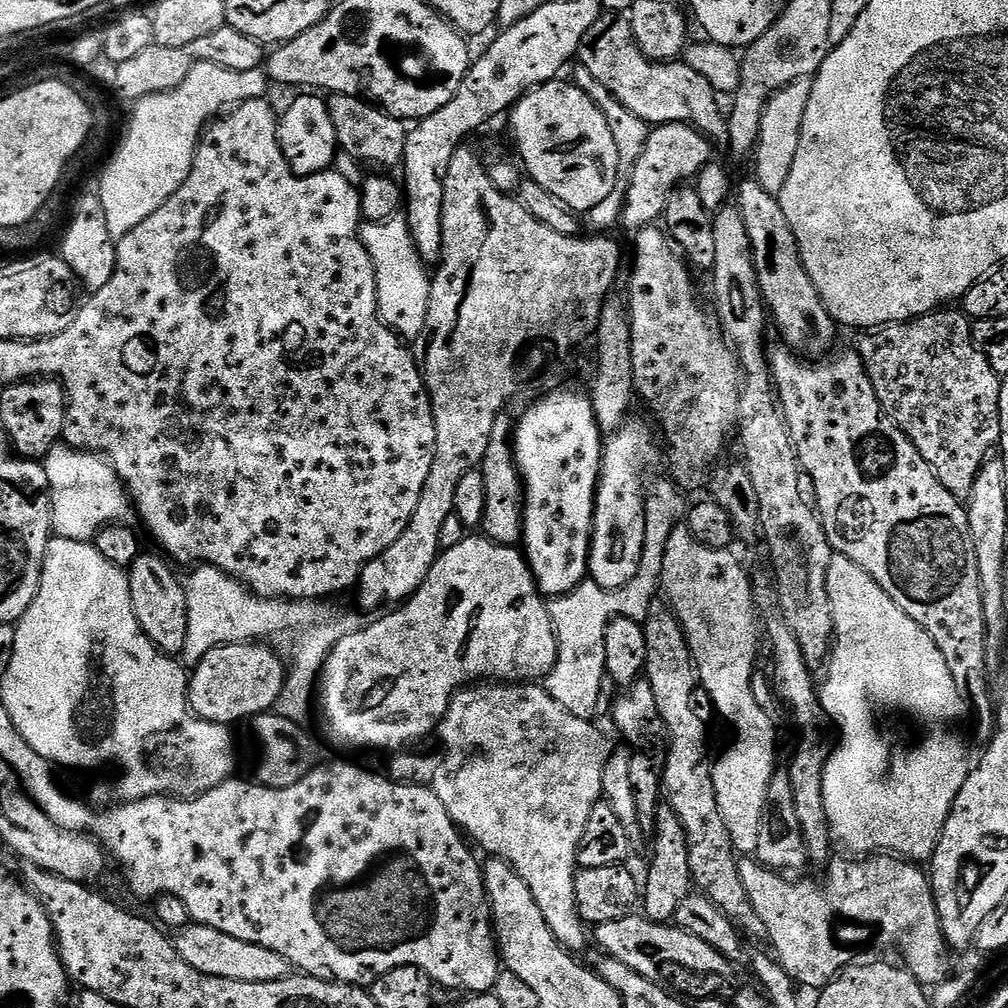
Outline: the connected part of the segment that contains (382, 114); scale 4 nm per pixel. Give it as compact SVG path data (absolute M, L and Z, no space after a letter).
M331 93L327 97L330 110L330 122L334 122L336 143L348 156L356 160L365 160L368 164L381 164L381 169L399 169L404 163L406 138L410 131L405 121L398 120L389 112L359 96Z

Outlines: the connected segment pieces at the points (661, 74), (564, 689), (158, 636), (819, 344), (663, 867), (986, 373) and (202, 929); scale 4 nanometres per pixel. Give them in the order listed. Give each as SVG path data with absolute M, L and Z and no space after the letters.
M604 12L586 30L578 53L579 67L590 70L618 102L630 114L642 118L649 126L657 124L691 124L713 145L724 146L728 142L728 117L720 109L716 88L705 73L688 62L661 62L642 54L640 43L634 38L632 21L619 12Z
M644 520L644 545L638 574L634 574L626 586L603 588L595 584L595 579L589 578L566 595L547 601L552 629L556 635L558 658L554 670L550 670L546 677L546 687L550 698L554 698L562 710L570 710L574 718L592 720L599 710L600 691L606 685L606 626L615 616L644 621L652 600L657 599L664 575L666 546L676 527L672 520Z
M141 554L132 563L131 568L127 569L130 598L134 606L134 614L140 623L140 629L147 634L152 645L161 653L180 654L186 646L186 626L188 625L186 594L181 577L178 578L172 573L171 566L173 565L163 555L160 556Z
M748 178L737 188L735 185L734 203L742 214L746 238L750 238L752 265L756 268L760 296L771 323L773 320L780 331L779 339L801 358L812 362L825 359L836 344L838 325L826 310L802 262L794 230L790 230L790 221L786 219L786 214L782 214L779 199L762 190L756 179Z
M662 804L656 809L656 827L652 835L652 860L648 866L646 880L642 882L642 910L648 919L656 923L667 923L675 917L682 898L688 896L692 890L685 831L667 804Z
M948 310L927 312L924 316L915 316L914 319L905 320L902 324L886 324L883 328L861 331L857 335L860 337L857 338L854 348L860 353L862 362L867 366L868 377L874 386L874 394L878 398L880 409L900 427L902 434L906 434L906 438L910 438L910 442L918 450L918 454L922 454L922 458L926 458L926 462L934 470L938 482L942 482L942 486L946 486L946 490L950 490L950 494L954 494L957 498L966 498L978 478L981 466L984 465L985 460L989 459L991 452L988 451L991 448L993 451L1000 443L1000 382L1002 378L994 370L994 366L990 366L986 354L982 354L982 350L974 342L973 321L969 320L963 311L944 311Z
M189 922L175 933L174 943L186 966L194 966L194 970L214 978L226 978L234 982L278 982L294 972L282 954L266 950L266 946L258 946L254 942L242 942L242 938L230 938L230 934L222 934L222 930L214 930L205 924Z

